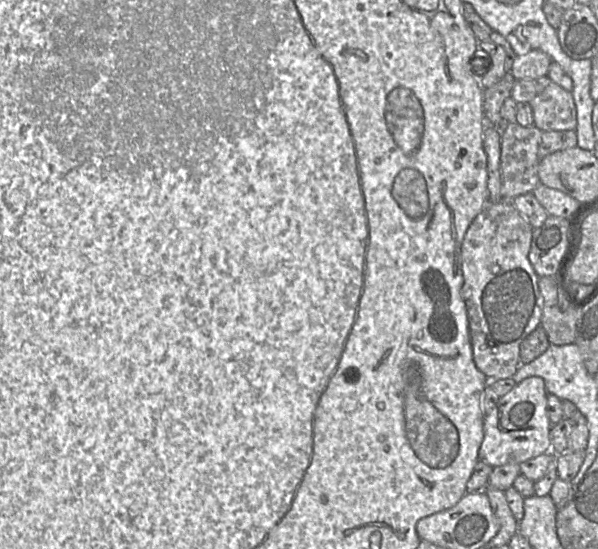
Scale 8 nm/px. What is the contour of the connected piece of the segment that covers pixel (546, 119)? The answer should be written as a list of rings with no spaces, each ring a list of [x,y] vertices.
[[[547,76],[517,80],[510,98],[528,103],[533,110],[533,125],[541,131],[575,130],[577,113],[571,91]]]

